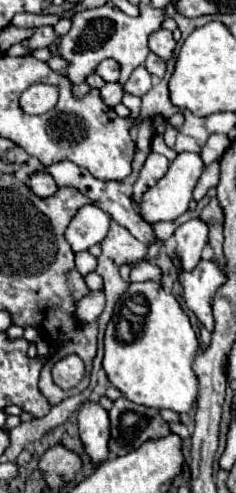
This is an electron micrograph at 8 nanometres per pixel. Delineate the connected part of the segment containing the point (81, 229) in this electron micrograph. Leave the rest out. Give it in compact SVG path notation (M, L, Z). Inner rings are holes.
M95 204L83 206L71 220L65 234L73 252L89 250L93 244L99 244L107 236L109 222L111 222L111 216L101 208L97 208Z

